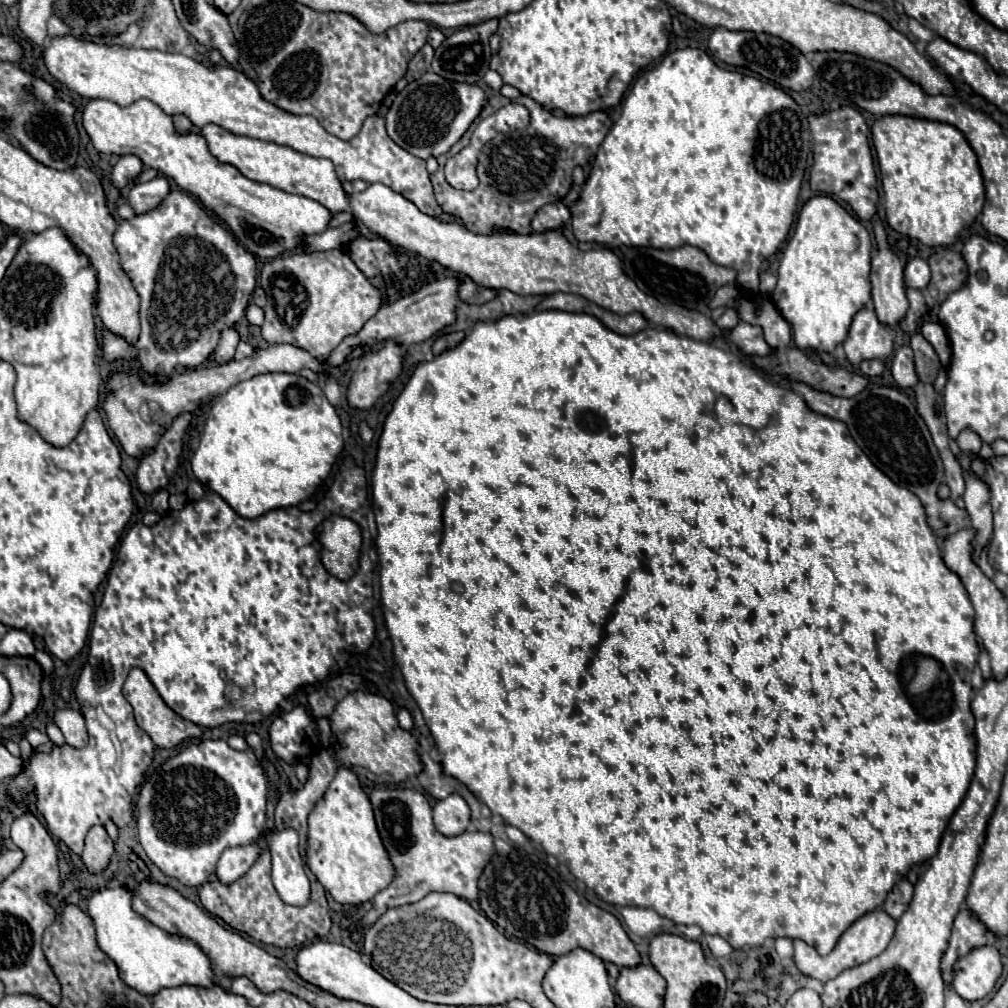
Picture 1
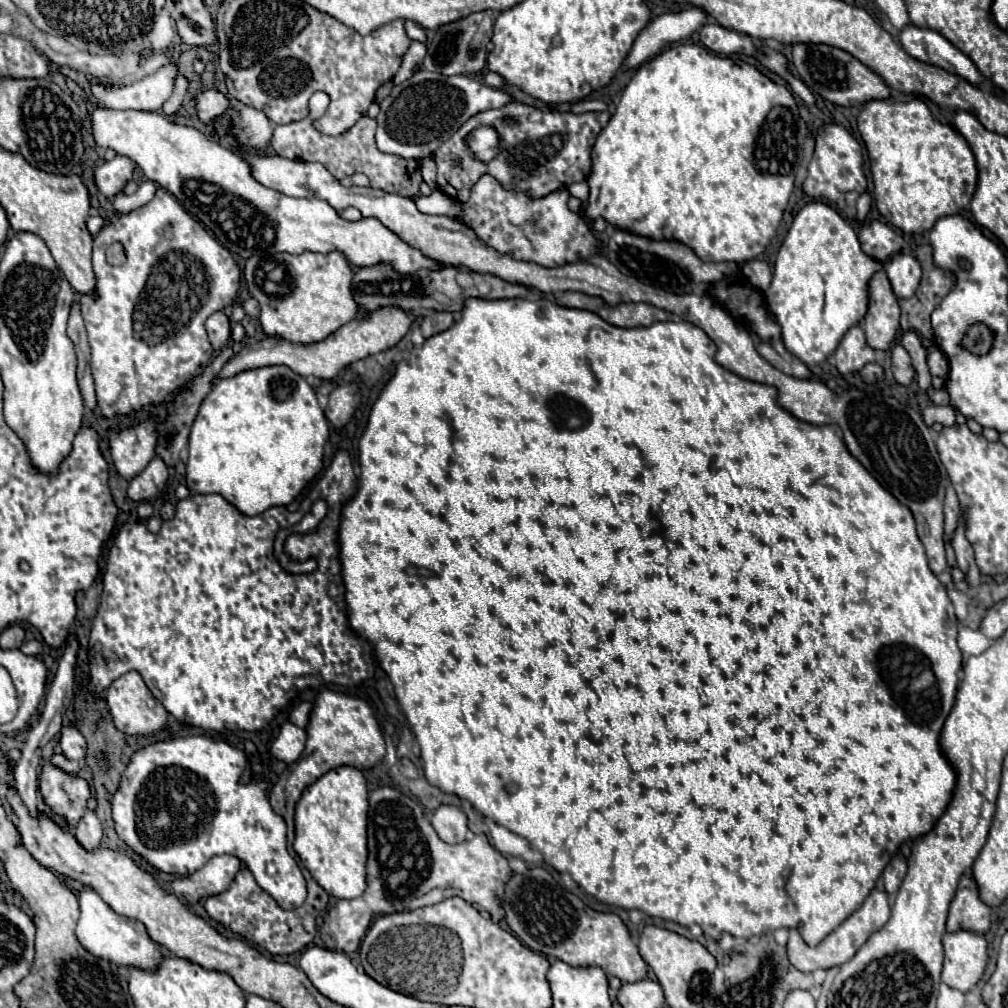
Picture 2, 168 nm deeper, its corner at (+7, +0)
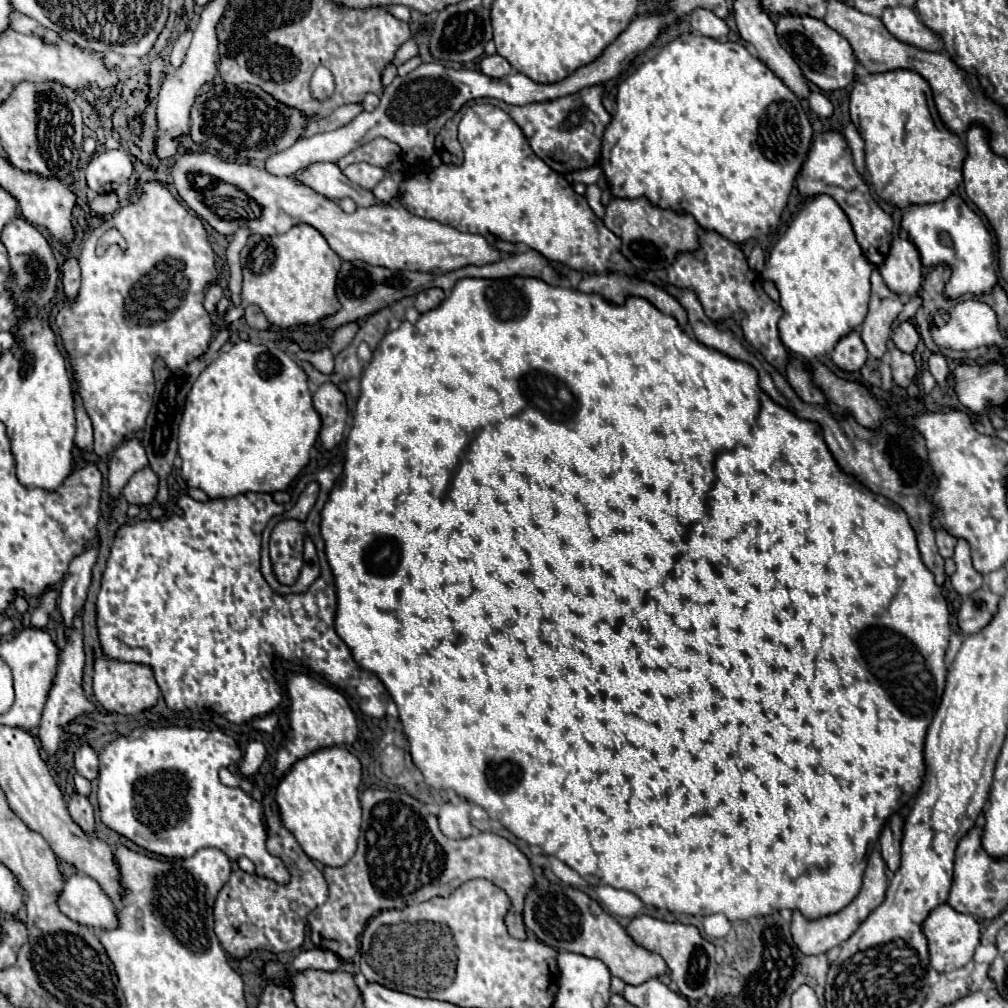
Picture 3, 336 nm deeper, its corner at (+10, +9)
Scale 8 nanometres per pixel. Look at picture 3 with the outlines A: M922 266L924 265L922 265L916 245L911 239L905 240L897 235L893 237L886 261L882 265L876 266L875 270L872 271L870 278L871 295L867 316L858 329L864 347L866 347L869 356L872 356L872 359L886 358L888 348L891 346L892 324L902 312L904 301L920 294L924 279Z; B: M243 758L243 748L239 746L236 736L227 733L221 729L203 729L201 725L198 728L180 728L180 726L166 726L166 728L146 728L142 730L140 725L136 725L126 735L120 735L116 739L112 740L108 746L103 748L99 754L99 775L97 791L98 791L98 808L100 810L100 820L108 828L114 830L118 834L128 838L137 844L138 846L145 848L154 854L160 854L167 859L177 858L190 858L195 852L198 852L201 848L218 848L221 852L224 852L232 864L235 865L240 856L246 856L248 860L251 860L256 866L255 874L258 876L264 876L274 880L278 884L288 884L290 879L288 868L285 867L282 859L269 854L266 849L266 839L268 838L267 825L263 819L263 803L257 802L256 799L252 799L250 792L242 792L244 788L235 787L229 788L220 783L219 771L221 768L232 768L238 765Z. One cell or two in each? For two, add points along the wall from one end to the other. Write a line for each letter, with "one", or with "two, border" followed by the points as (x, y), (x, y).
A: two, border (876, 267), (883, 281), (904, 300)
B: one

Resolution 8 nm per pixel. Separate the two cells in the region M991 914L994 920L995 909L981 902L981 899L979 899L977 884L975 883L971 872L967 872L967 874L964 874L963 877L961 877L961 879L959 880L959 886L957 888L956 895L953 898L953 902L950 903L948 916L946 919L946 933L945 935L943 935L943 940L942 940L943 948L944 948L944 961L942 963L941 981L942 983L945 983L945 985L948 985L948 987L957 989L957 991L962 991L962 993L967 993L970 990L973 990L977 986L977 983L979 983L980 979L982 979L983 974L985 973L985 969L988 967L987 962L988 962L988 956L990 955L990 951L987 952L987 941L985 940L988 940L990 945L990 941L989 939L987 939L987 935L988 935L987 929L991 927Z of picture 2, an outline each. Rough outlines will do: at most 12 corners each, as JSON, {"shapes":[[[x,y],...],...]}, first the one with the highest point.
{"shapes":[[[971,872],[959,880],[946,932],[987,937],[995,909],[981,902]],[[943,935],[941,981],[967,993],[988,967],[987,937]]]}

